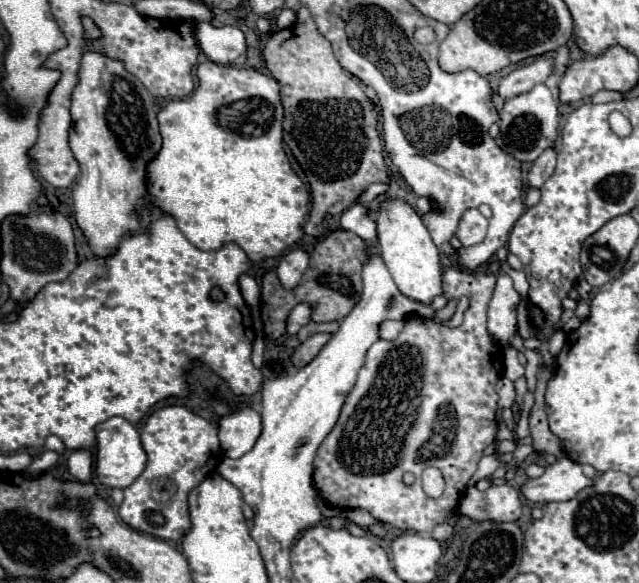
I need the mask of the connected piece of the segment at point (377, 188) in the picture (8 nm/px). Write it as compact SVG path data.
M373 183L373 185L369 185L369 187L361 193L359 201L361 201L361 203L365 203L365 205L369 205L375 197L385 195L385 193L387 193L387 189L389 189L389 183Z

